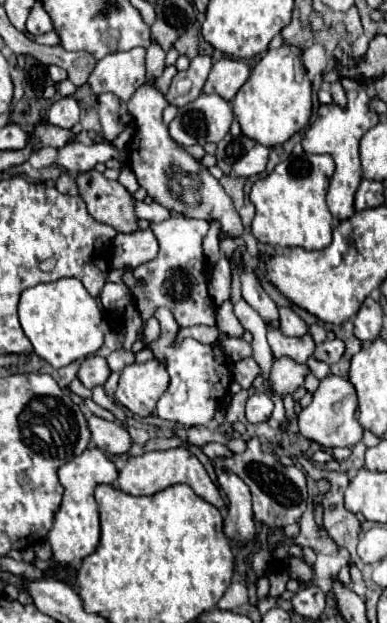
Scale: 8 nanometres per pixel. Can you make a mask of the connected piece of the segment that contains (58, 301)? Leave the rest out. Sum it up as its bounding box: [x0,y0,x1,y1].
[18,278,104,368]

